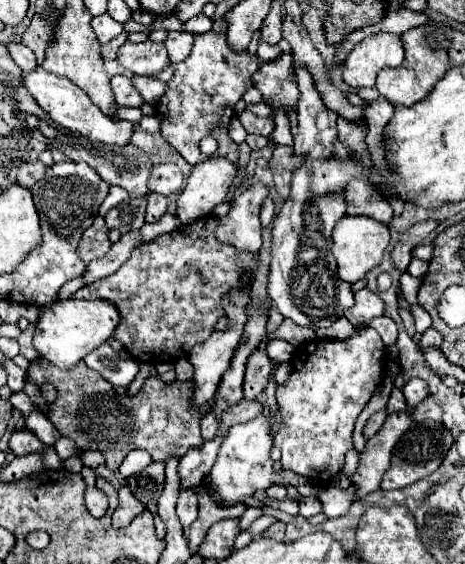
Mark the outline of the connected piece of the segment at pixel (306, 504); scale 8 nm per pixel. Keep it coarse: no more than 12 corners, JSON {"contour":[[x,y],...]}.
{"contour":[[316,495],[300,499],[300,515],[312,517],[322,511]]}

